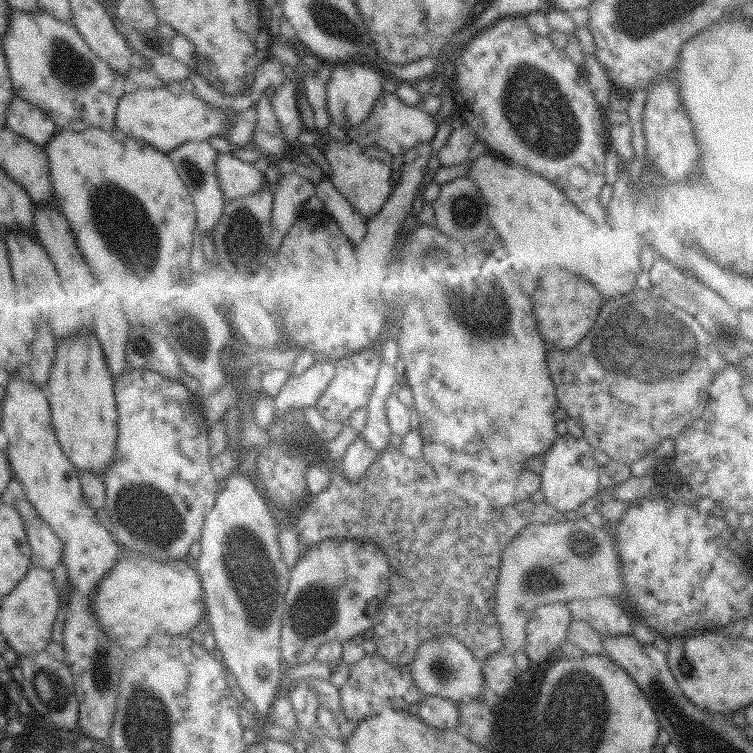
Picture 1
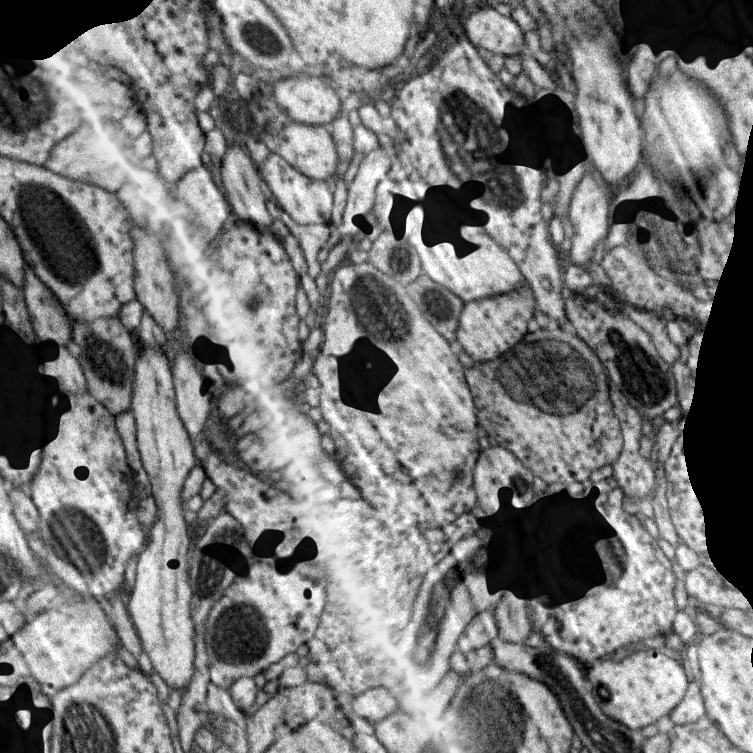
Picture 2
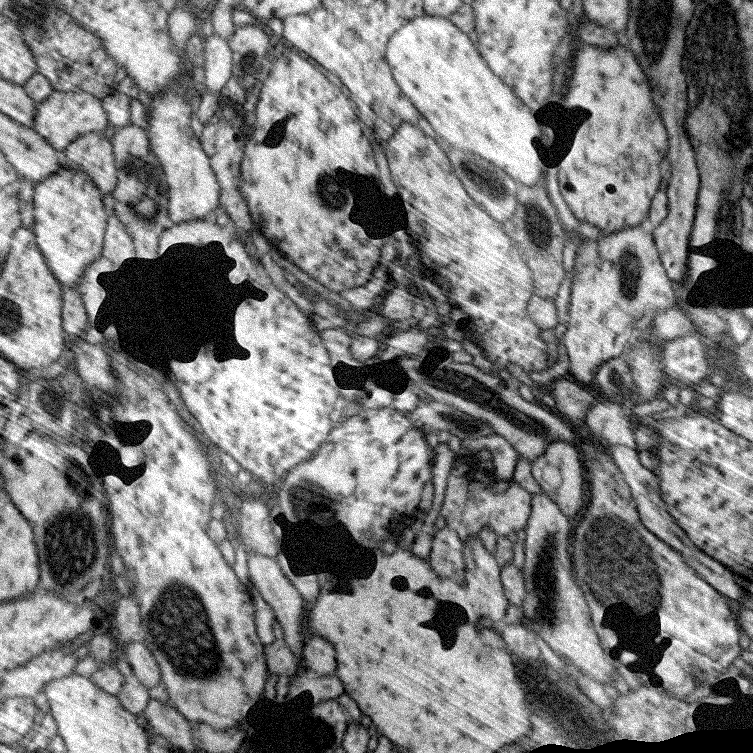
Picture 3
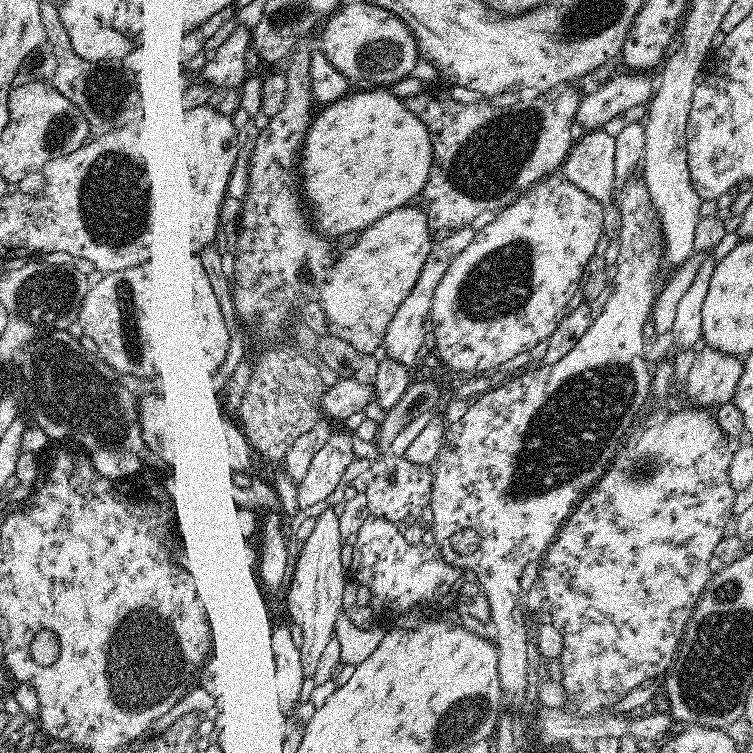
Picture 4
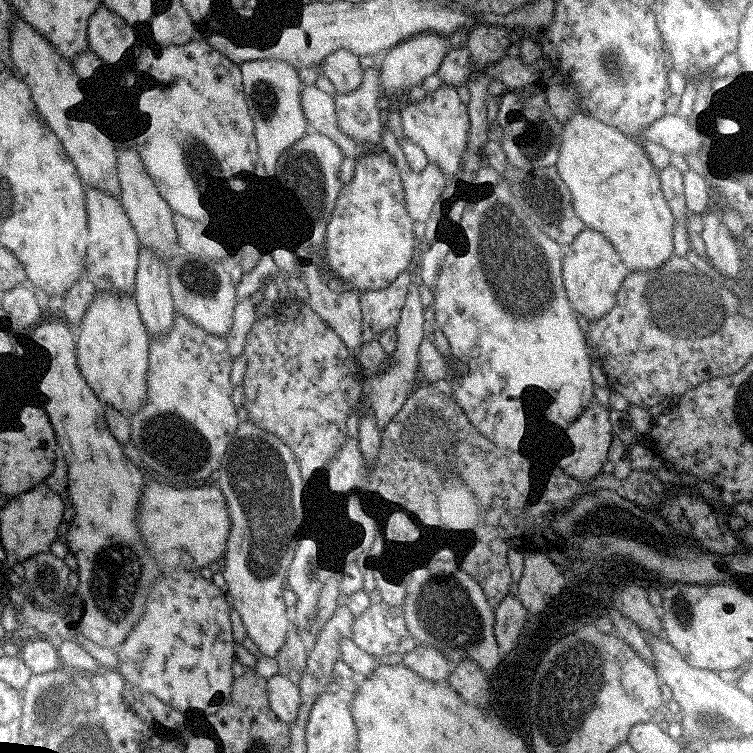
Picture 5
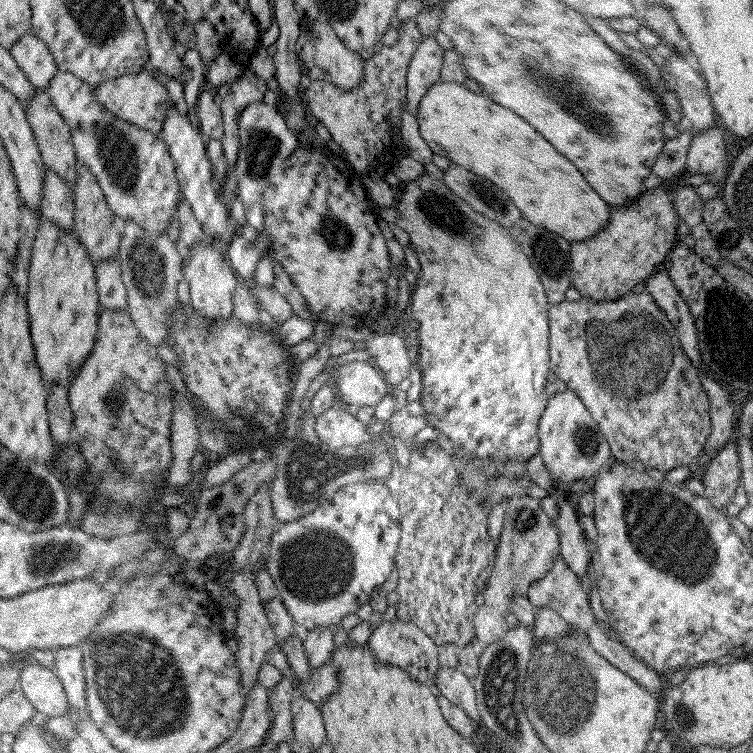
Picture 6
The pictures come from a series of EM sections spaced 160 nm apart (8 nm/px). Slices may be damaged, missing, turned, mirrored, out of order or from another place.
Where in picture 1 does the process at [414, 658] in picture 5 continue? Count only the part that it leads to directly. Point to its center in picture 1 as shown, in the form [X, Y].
[436, 711]

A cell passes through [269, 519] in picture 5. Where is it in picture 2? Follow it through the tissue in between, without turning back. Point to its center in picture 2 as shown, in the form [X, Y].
[159, 607]

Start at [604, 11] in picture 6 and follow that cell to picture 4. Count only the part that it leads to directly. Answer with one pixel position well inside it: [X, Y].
[365, 42]

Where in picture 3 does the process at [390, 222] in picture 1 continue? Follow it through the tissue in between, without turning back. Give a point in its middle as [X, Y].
[440, 0]

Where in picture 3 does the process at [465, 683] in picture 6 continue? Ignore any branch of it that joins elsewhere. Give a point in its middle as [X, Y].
[482, 584]

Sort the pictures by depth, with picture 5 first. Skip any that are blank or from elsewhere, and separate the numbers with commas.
5, 1, 2, 6, 3, 4

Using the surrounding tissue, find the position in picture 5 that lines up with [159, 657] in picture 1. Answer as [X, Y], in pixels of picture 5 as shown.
[166, 572]

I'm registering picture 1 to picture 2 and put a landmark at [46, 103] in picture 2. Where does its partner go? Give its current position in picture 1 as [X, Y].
[98, 70]

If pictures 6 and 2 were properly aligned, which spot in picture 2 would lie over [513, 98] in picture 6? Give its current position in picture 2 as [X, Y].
[444, 168]

